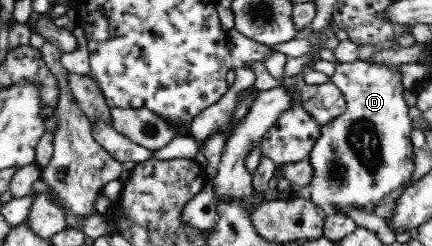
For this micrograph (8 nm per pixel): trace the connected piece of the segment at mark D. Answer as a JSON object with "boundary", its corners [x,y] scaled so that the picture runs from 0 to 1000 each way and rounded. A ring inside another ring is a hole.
{"boundary":[[[824,240],[810,256],[778,256],[775,297],[762,325],[792,370],[803,443],[796,463],[741,520],[741,561],[715,638],[727,683],[727,724],[713,813],[759,862],[780,862],[785,837],[817,837],[866,858],[891,797],[951,732],[961,687],[961,602],[951,573],[958,512],[931,378],[935,374],[931,301],[921,289],[921,272]]]}

